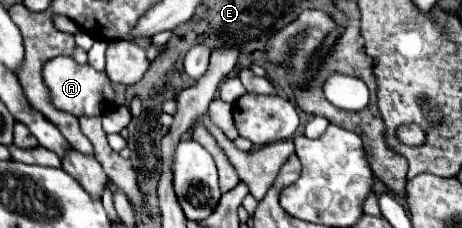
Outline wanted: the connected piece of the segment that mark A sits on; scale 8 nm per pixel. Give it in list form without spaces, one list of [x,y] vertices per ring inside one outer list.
[[[53,58],[43,66],[43,80],[51,90],[51,100],[55,108],[65,110],[73,116],[101,116],[115,98],[115,90],[105,72],[95,70],[89,64],[77,64],[73,58]]]

